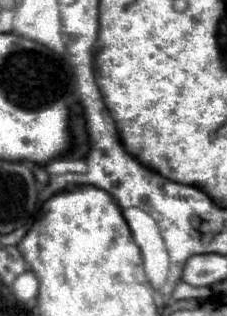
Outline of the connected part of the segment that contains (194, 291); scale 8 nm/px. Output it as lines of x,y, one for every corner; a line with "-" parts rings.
179,281
175,291
173,291
173,297
175,299
207,299
211,295
211,289
207,287
193,287
185,281

